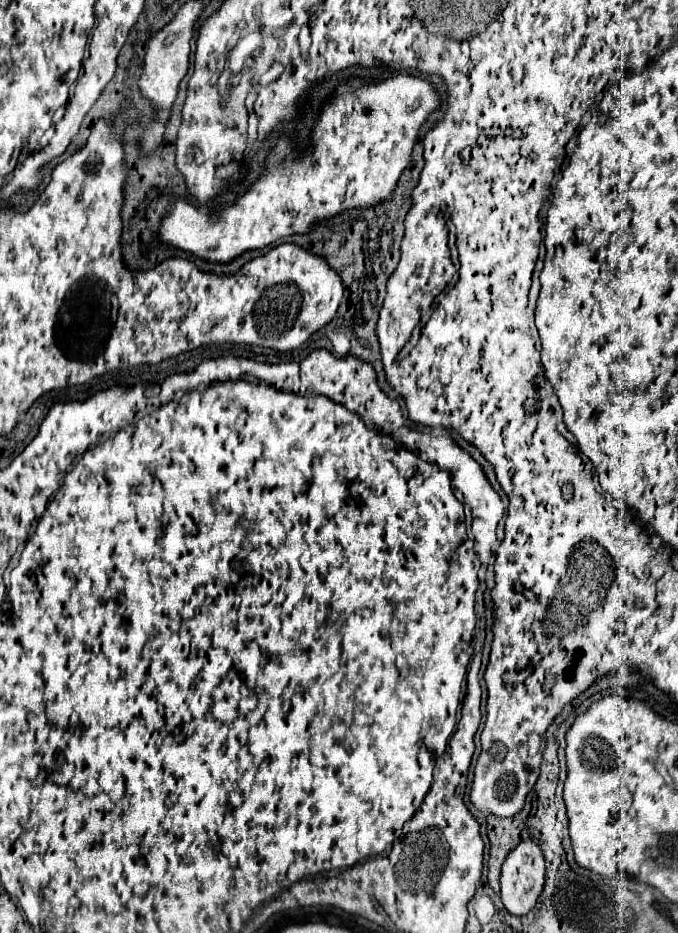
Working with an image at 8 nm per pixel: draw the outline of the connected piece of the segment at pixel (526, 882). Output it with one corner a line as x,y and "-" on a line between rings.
520,842
502,865
500,888
506,910
514,916
528,914
544,886
544,858
536,842

